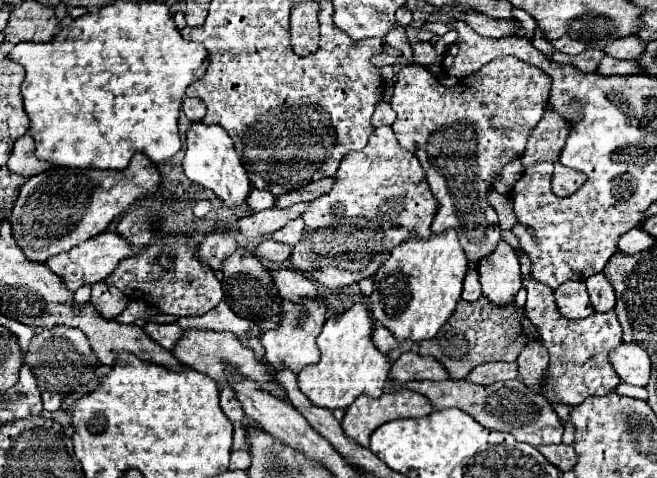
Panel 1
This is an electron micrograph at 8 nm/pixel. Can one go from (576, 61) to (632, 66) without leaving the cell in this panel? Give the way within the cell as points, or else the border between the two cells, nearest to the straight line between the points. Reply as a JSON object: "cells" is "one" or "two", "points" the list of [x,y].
{"cells":"two","points":[[596,72],[596,69],[599,67],[600,61],[605,56]]}

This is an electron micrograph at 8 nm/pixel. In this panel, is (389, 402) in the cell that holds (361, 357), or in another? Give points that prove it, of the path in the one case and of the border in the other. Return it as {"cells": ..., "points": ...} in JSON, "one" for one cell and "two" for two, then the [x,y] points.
{"cells":"two","points":[[346,410],[360,395],[369,395],[376,398],[383,395],[383,392],[386,390]]}

